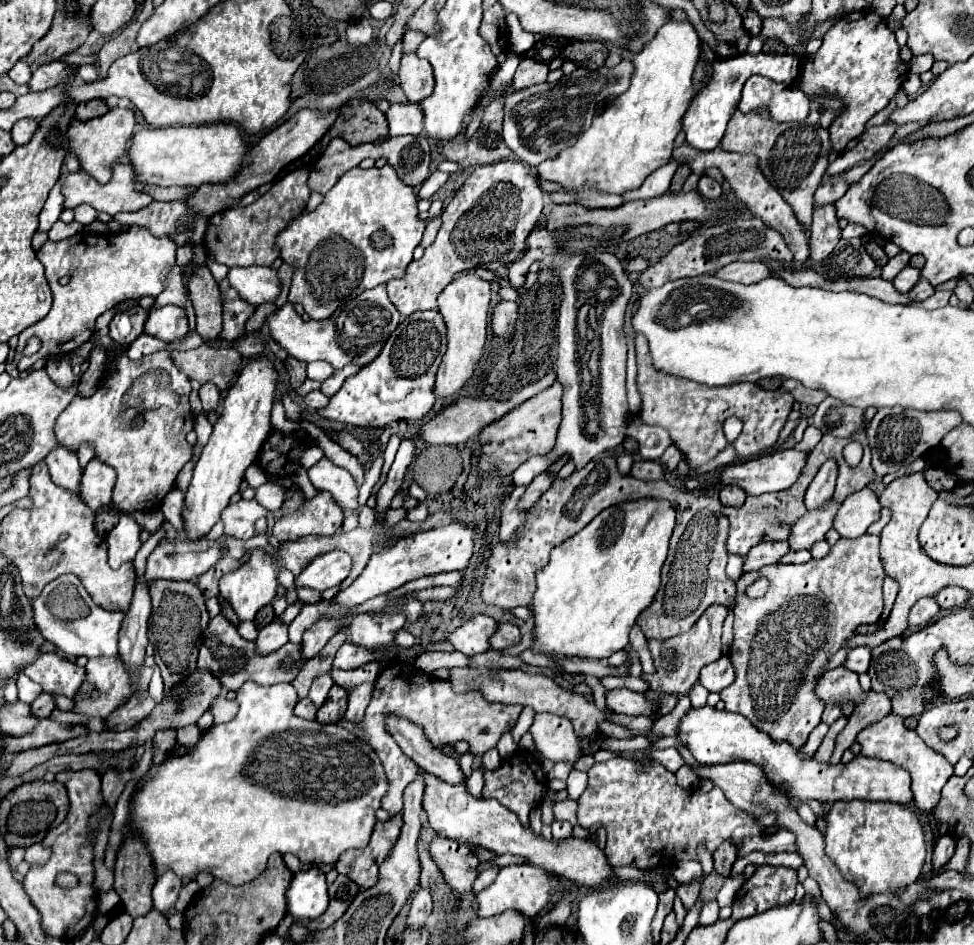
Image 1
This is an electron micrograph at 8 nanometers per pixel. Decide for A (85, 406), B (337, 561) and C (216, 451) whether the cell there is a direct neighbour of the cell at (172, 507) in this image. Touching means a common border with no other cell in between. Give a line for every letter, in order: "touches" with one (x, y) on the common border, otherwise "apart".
A: touches (165, 496)
B: apart
C: touches (183, 518)

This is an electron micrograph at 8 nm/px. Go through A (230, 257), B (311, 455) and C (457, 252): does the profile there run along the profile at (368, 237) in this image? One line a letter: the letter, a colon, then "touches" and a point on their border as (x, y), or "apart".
A: touches (275, 239)
B: apart
C: touches (402, 276)

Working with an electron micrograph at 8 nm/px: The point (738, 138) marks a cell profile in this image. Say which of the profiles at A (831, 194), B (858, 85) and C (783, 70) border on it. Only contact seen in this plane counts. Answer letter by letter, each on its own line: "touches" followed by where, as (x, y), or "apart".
A: touches (813, 196)
B: touches (830, 139)
C: touches (726, 128)

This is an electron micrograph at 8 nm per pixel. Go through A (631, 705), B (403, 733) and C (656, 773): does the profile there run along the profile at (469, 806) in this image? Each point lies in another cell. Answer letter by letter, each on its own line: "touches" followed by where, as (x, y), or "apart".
A: apart
B: touches (438, 777)
C: touches (607, 859)

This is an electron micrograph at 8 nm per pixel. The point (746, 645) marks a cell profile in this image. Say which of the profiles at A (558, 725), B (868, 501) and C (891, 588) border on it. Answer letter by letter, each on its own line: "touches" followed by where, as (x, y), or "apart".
A: apart
B: touches (853, 538)
C: touches (883, 598)

